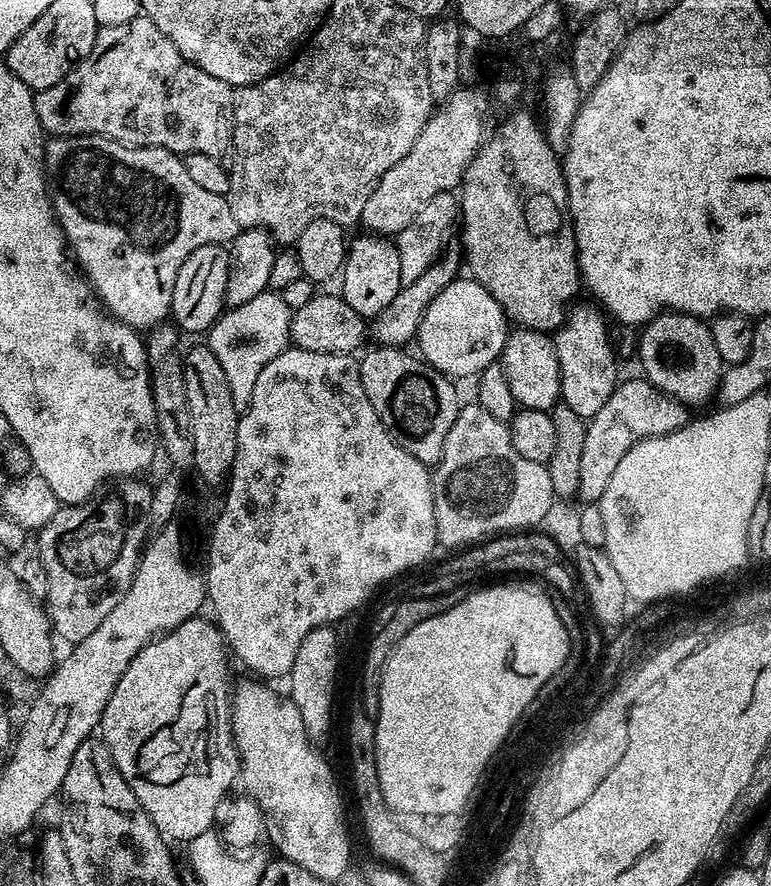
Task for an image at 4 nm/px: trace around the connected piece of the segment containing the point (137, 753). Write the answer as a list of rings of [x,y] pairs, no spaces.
[[[200,619],[187,620],[182,622],[182,626],[178,626],[173,632],[166,632],[163,636],[157,636],[152,643],[147,644],[132,659],[130,666],[126,666],[118,686],[114,686],[114,694],[110,694],[110,702],[106,702],[106,710],[102,714],[98,729],[104,745],[110,750],[110,754],[122,774],[122,778],[126,778],[130,790],[134,790],[134,798],[138,798],[138,802],[142,806],[142,810],[146,810],[150,822],[154,822],[158,834],[169,842],[175,842],[175,840],[187,842],[198,838],[198,834],[209,831],[217,823],[218,814],[216,818],[216,811],[221,811],[222,805],[225,803],[224,795],[231,790],[232,783],[237,783],[240,771],[240,758],[232,737],[230,684],[228,688],[228,660],[230,661],[230,656],[226,651],[224,634],[219,627],[211,619],[208,619],[209,621]]]

